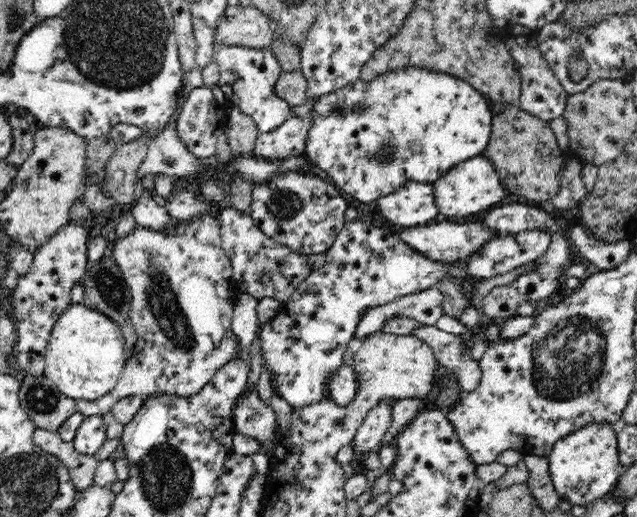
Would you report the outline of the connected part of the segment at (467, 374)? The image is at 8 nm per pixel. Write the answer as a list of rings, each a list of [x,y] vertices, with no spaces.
[[[424,325],[414,330],[414,335],[430,346],[437,360],[454,376],[460,390],[470,392],[480,384],[479,361],[473,357],[470,344],[460,335],[443,332],[434,325]]]

